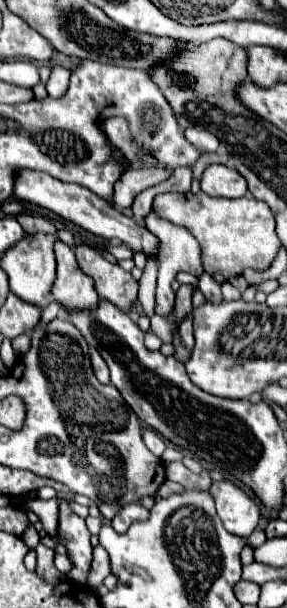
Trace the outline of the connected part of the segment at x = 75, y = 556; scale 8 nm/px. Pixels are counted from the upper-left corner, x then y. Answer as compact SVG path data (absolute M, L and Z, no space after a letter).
M61 500L61 508L59 508L57 542L67 548L67 556L71 560L71 570L67 574L67 580L73 580L79 586L89 588L87 578L93 562L91 532L87 530L85 520L69 510L65 500Z

